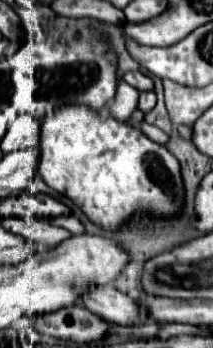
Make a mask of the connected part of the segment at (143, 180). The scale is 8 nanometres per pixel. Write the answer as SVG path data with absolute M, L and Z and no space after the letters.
M58 106L52 114L42 118L40 134L40 164L38 172L50 188L64 190L82 212L102 228L118 228L124 220L140 210L150 210L156 216L172 216L182 208L184 188L180 178L180 164L166 150L166 146L152 142L138 128L114 116L102 116L90 106Z

